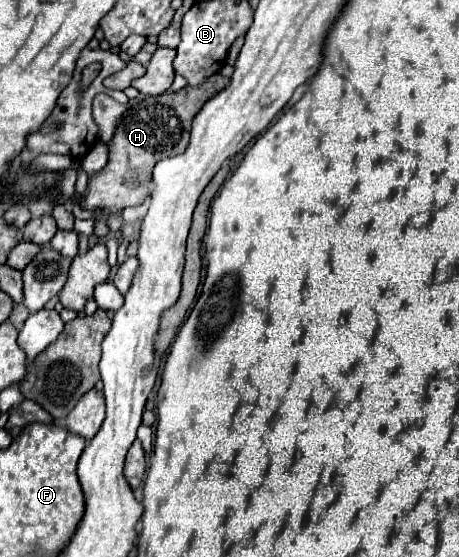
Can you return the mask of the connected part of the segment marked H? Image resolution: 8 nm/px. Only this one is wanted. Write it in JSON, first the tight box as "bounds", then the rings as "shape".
{"bounds":[81,74,229,210],"shape":[[[213,74],[203,86],[191,88],[185,86],[179,92],[165,92],[159,96],[151,96],[129,108],[121,118],[117,132],[109,144],[109,162],[107,166],[89,178],[89,192],[81,202],[83,208],[109,208],[109,210],[123,210],[127,206],[139,206],[151,194],[151,172],[159,160],[177,156],[185,152],[189,146],[189,132],[191,122],[199,114],[205,102],[217,96],[221,90],[229,86],[229,78],[221,74]]]}

